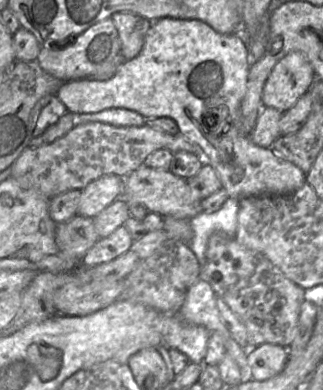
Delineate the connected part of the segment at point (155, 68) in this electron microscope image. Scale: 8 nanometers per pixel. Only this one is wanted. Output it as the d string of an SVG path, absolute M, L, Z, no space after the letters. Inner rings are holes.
M161 18L153 21L140 54L123 61L112 78L104 81L86 78L64 82L56 95L71 113L87 114L110 108L126 108L140 113L146 119L173 119L181 135L198 148L199 155L210 159L210 165L218 173L222 188L230 198L289 194L305 184L306 174L276 154L271 147L254 144L250 135L245 135L241 130L240 105L246 93L250 67L248 44L242 33L221 34L209 24L196 19ZM209 116L215 116L216 122L210 120L206 123Z

